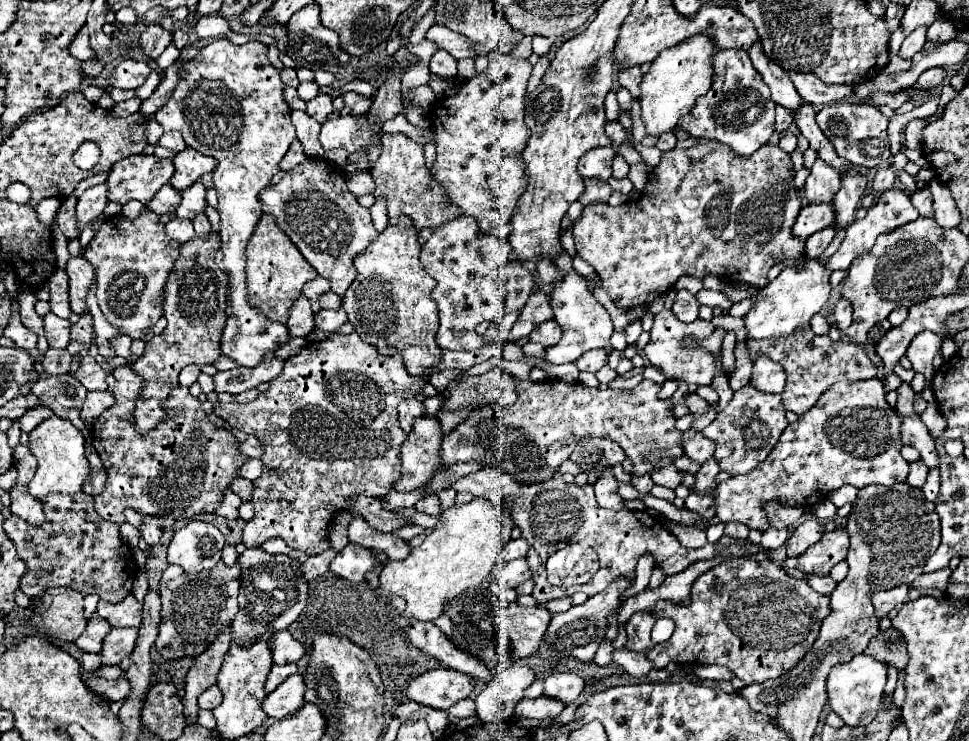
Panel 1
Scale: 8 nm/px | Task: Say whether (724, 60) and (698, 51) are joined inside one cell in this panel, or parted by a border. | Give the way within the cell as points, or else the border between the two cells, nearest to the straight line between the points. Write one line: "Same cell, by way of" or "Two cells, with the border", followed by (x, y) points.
Two cells, with the border (678, 126), (681, 117), (693, 110), (697, 99), (700, 96), (706, 95), (706, 92), (709, 92), (714, 79), (713, 55), (716, 55), (719, 49)

